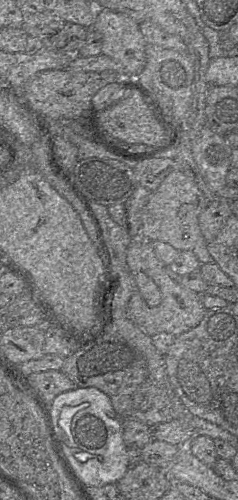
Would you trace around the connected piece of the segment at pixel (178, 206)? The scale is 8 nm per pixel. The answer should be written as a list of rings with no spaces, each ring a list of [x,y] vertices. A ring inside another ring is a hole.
[[[182,171],[167,175],[160,186],[151,192],[142,209],[141,237],[147,241],[162,241],[178,251],[192,251],[201,264],[212,263],[207,242],[199,226],[199,215],[208,205],[197,184]]]

